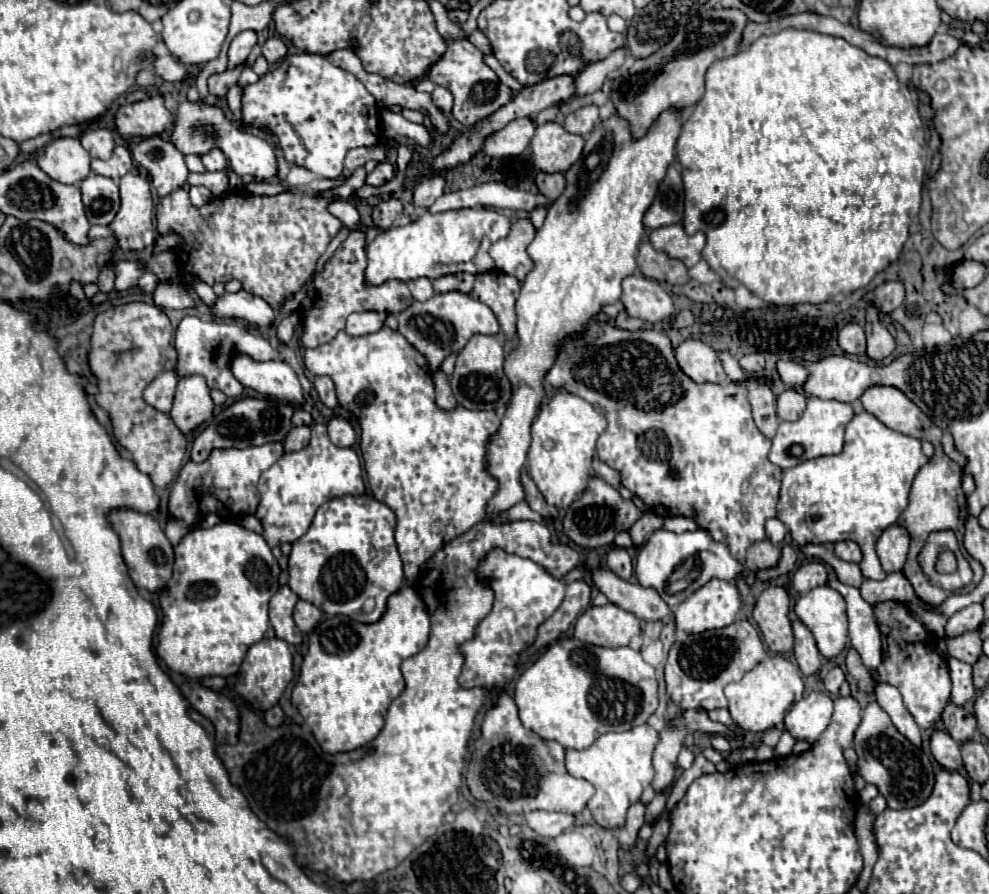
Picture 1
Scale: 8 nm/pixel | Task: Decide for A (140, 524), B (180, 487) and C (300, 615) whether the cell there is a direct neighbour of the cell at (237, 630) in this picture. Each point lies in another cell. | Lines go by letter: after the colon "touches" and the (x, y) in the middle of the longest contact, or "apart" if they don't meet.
A: touches (171, 569)
B: touches (183, 537)
C: apart

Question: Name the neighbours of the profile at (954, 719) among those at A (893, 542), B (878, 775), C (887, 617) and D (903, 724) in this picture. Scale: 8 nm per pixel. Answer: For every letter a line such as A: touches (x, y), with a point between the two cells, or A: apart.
A: apart
B: apart
C: touches (941, 712)
D: apart

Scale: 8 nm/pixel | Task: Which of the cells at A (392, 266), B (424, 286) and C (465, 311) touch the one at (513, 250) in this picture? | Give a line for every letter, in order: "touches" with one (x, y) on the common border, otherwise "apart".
A: touches (497, 241)
B: apart
C: apart

